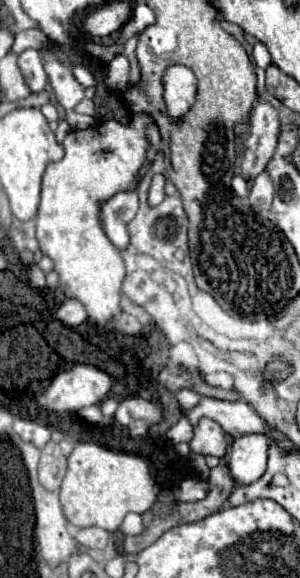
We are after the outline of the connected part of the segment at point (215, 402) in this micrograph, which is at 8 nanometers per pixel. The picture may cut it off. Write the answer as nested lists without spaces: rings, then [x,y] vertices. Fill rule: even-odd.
[[[201,397],[201,401],[193,409],[189,409],[189,411],[181,409],[181,415],[187,417],[193,427],[197,427],[199,419],[203,419],[203,417],[213,419],[231,437],[239,437],[239,435],[247,435],[247,433],[267,433],[267,429],[269,429],[267,423],[253,411],[253,407],[243,401],[229,403],[229,401],[221,401],[221,399]]]

